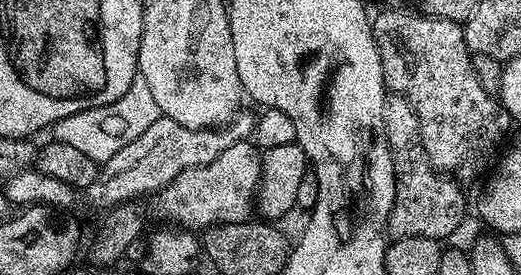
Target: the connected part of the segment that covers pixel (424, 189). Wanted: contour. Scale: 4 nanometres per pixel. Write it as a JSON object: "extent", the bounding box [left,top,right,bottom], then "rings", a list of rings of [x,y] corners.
{"extent":[384,94,466,241],"rings":[[[387,94],[384,101],[384,129],[394,162],[394,204],[388,224],[389,234],[394,237],[420,237],[423,235],[429,239],[446,241],[446,238],[461,225],[462,218],[466,215],[466,195],[462,192],[461,185],[456,180],[449,179],[446,176],[449,174],[443,173],[435,167],[433,161],[428,157],[420,137],[418,118],[405,95]]]}

